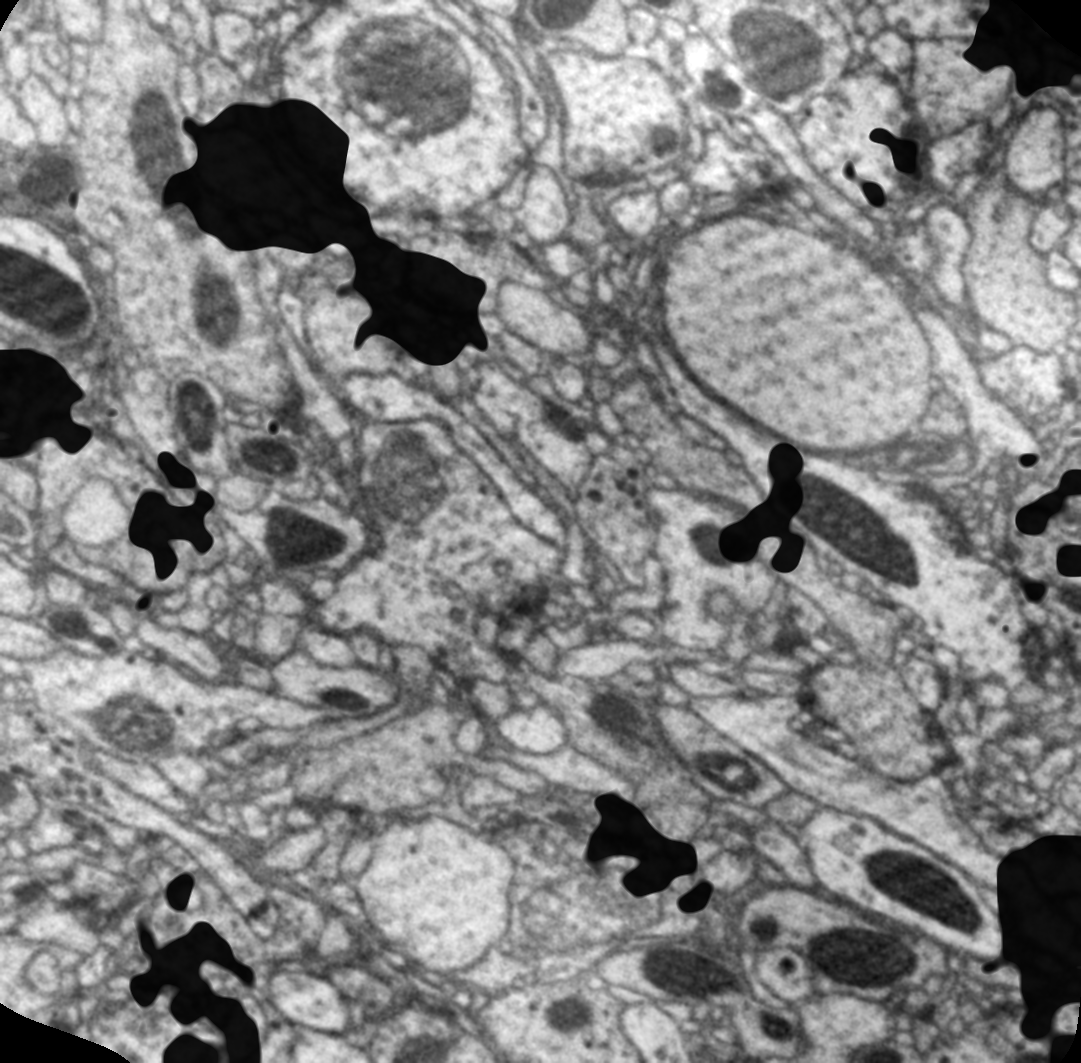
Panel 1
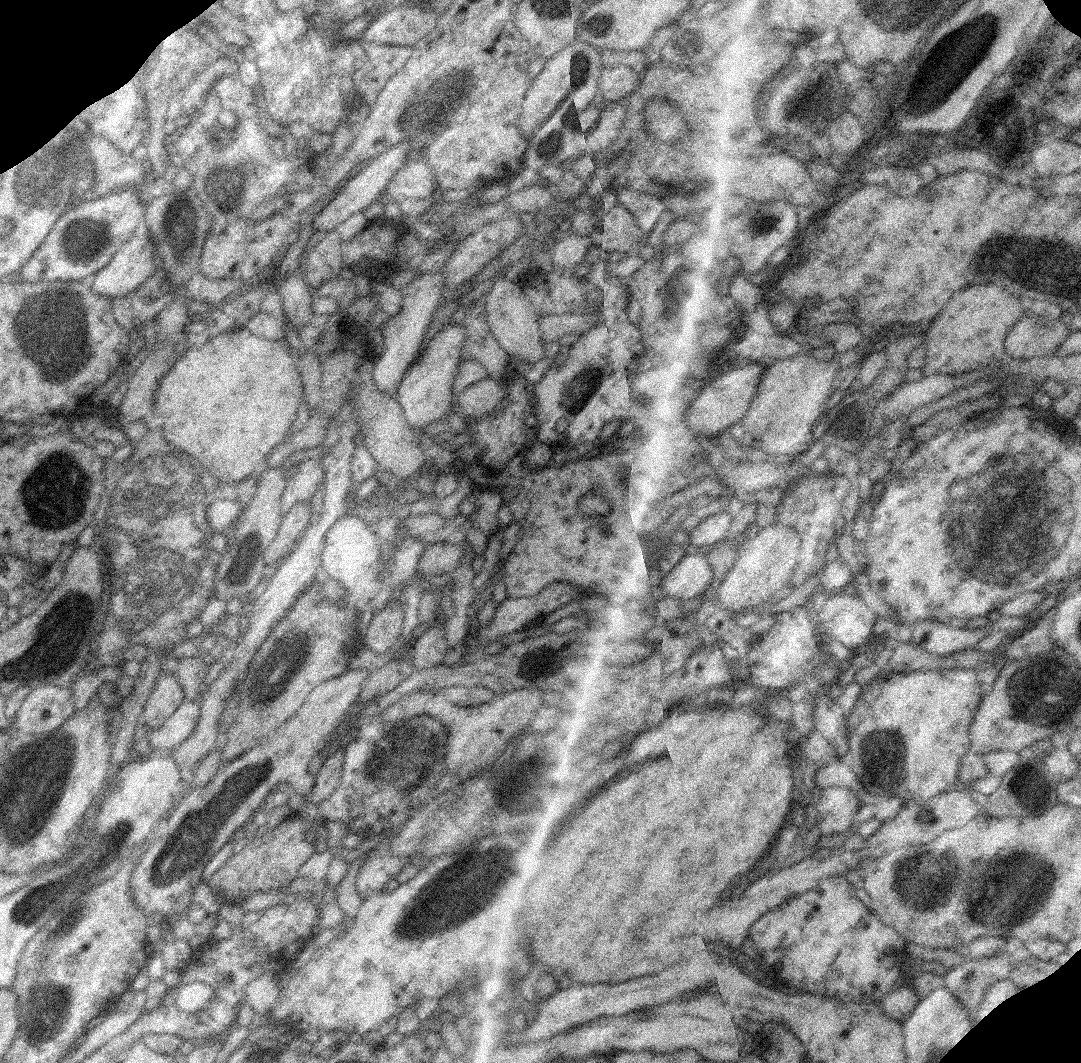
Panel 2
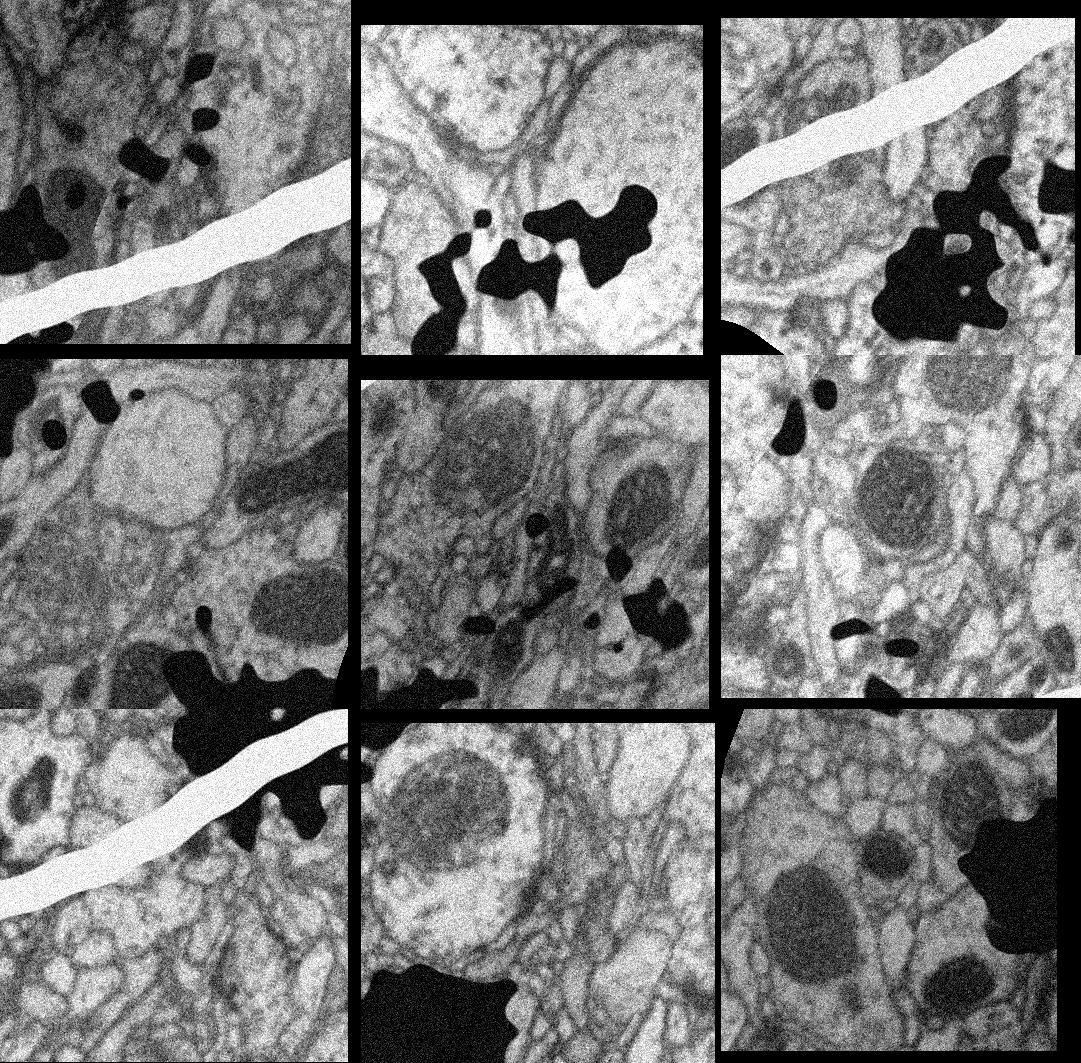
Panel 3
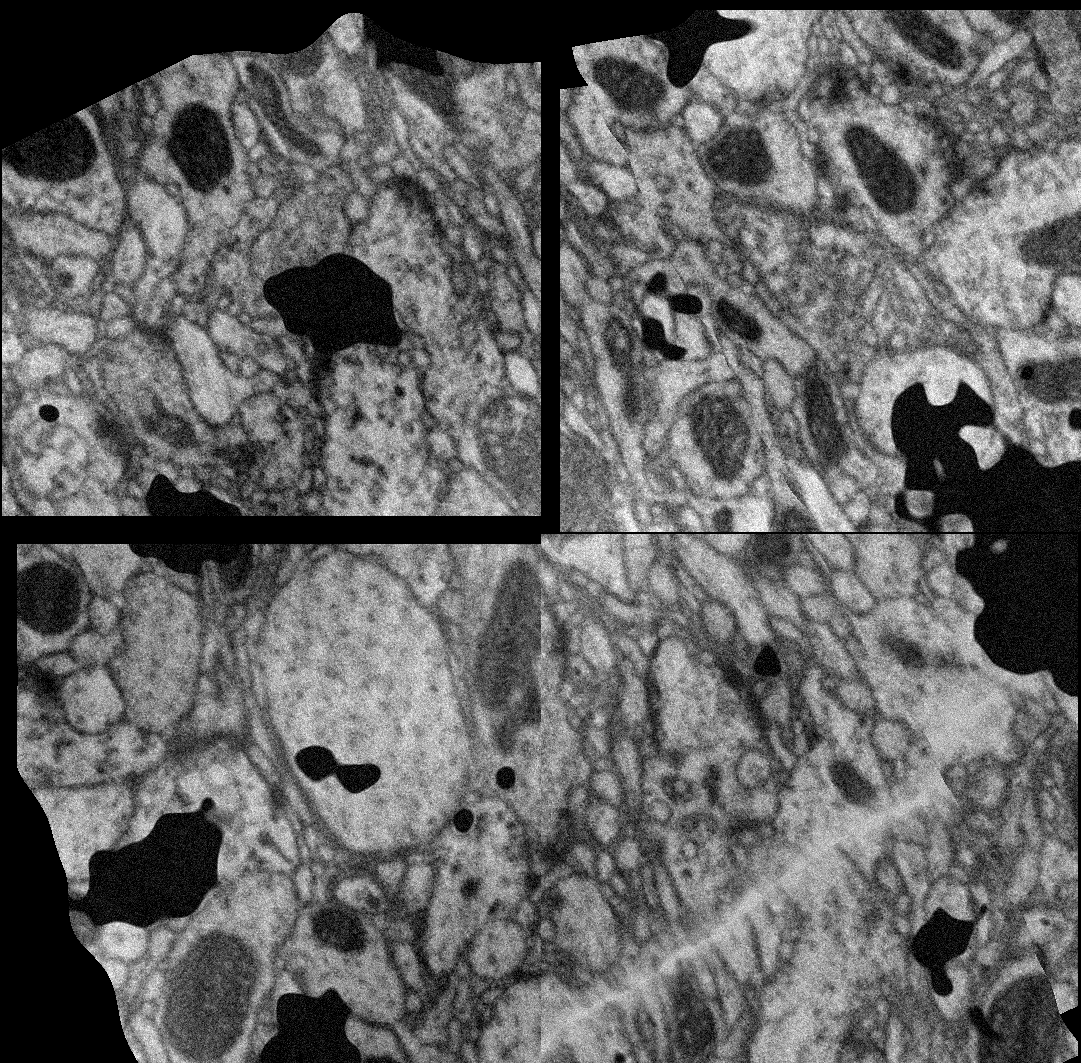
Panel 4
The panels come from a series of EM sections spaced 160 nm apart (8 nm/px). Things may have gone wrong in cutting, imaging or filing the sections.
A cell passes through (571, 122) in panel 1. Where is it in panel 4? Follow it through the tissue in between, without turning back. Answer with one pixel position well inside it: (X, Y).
(340, 958)

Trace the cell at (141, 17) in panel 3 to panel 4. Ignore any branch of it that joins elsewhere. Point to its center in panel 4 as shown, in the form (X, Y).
(605, 823)

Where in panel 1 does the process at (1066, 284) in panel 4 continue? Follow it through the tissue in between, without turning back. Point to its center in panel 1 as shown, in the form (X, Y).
(307, 1000)

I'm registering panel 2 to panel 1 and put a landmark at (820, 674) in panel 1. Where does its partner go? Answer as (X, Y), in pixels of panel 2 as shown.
(319, 823)

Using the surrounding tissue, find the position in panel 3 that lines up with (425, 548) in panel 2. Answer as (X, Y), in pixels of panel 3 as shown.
(331, 328)

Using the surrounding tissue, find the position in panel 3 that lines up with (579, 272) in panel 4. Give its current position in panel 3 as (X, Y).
(513, 668)

